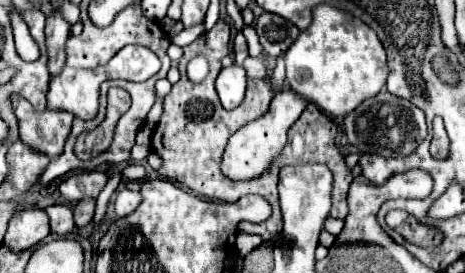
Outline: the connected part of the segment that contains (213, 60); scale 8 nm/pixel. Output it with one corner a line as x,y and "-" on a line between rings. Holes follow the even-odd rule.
219,19
209,33
201,35
197,41
193,41
191,45
185,47
185,57
179,63
181,79
179,79
179,83
173,85
171,93
165,97
163,115
155,127
151,143
153,143
153,151
163,159
163,167
159,173
169,177
171,181
183,183
197,195
203,195
207,199
225,201
225,203
233,203
245,193
263,195
271,203
273,215
267,219
267,223
261,223
259,227
255,227
255,233
261,235
263,241
269,241
275,235
279,235
283,229
283,217
281,217
279,197
277,197
277,181
279,181
279,171
283,165
273,165
267,173
267,181
231,181
221,173
219,165
221,165
221,155
225,151
229,135
233,135
241,125
261,117
267,111
269,101
277,89
271,83
269,75
262,79
249,79
247,97
239,105
239,111
225,111
223,105
219,103
219,97
215,91
215,79
217,79
217,73
221,71
221,59
230,53
229,42
230,26
-
197,55
203,55
209,61
209,75
201,83
189,81
189,77
185,73
187,63

